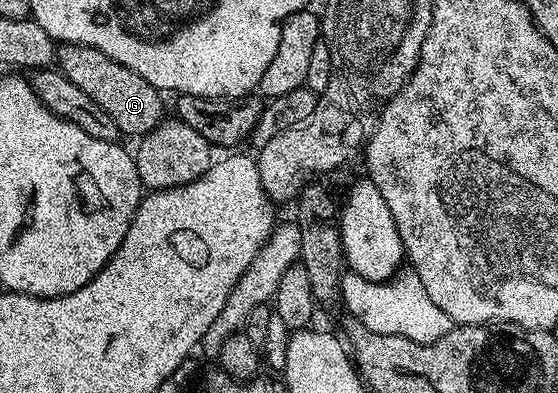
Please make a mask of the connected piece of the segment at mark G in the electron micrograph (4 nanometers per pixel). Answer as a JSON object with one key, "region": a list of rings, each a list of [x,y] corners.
{"region":[[[65,43],[56,50],[55,61],[58,69],[71,83],[75,83],[81,91],[87,92],[101,110],[111,115],[120,134],[142,137],[164,120],[164,96],[160,90],[147,83],[137,72],[116,63],[97,48]]]}

